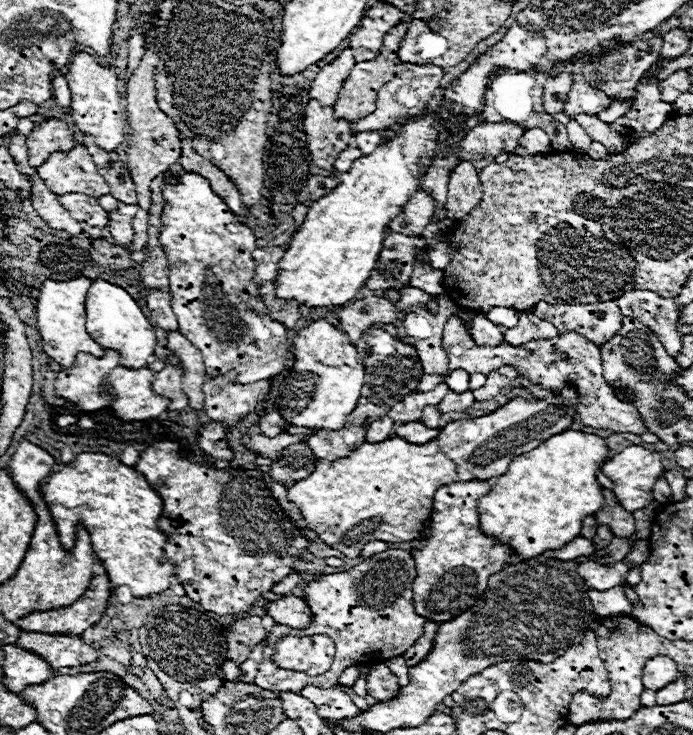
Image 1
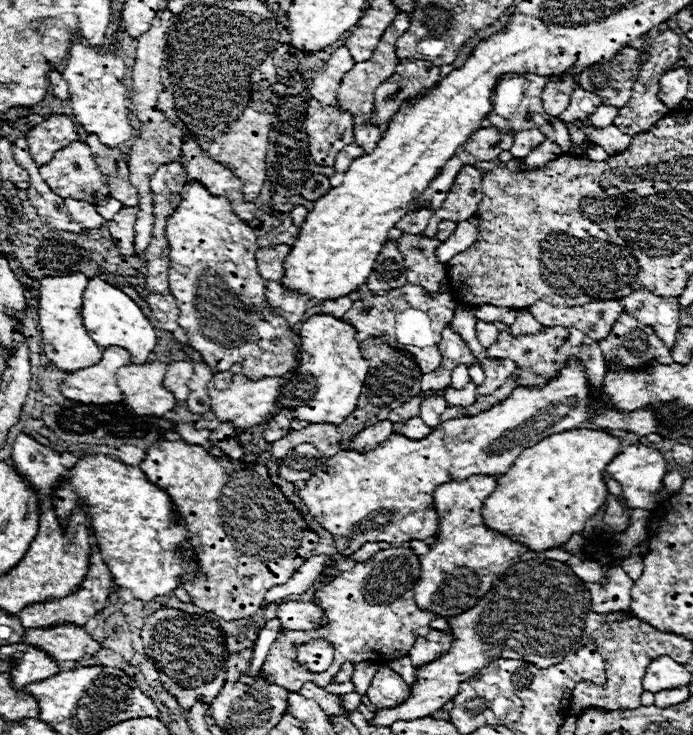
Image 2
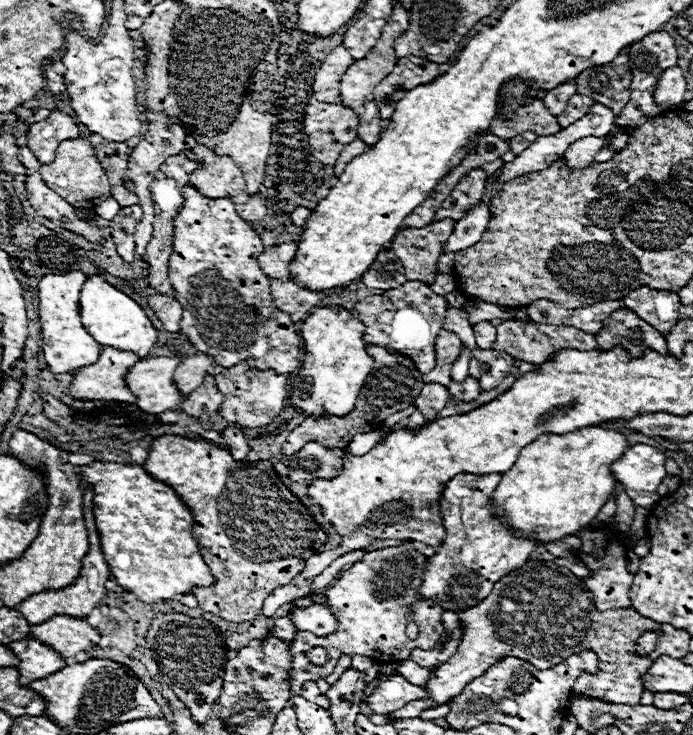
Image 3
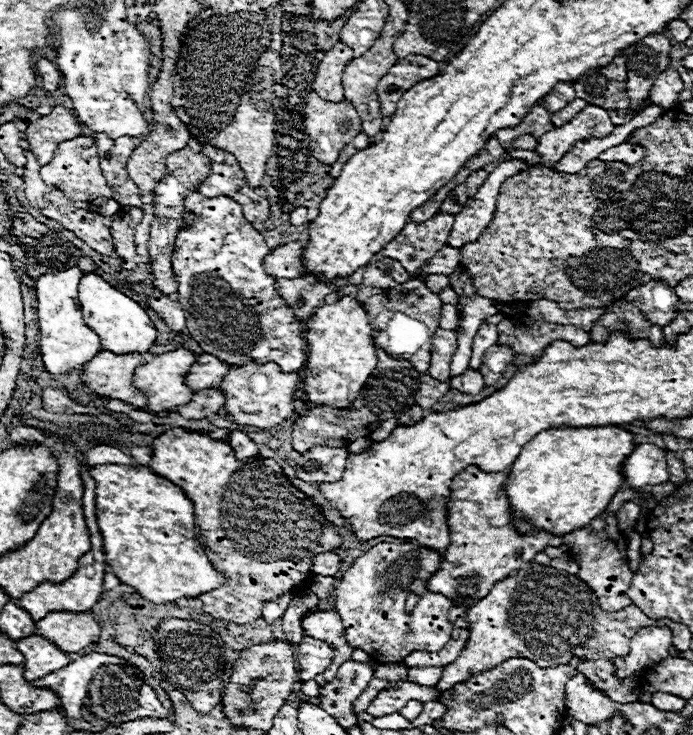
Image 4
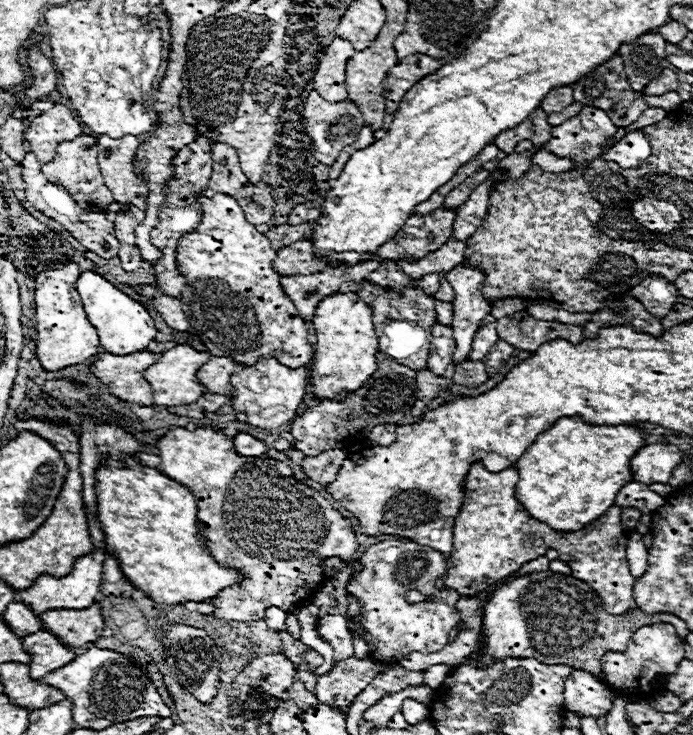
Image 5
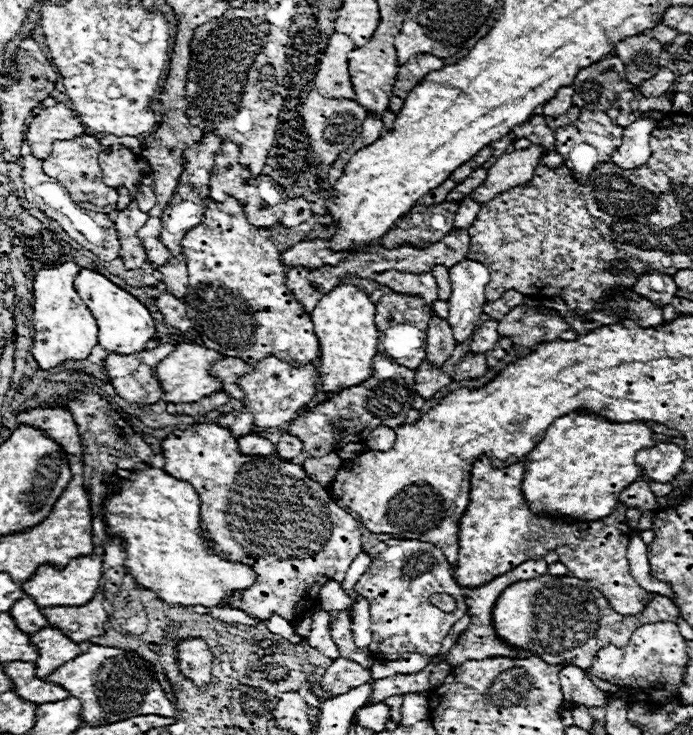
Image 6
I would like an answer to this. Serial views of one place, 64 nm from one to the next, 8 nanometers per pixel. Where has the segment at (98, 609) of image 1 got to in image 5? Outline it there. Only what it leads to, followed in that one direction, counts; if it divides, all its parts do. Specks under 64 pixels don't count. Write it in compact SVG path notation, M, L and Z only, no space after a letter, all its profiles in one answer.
M92 554L80 556L74 562L74 568L68 576L64 578L52 578L52 576L40 576L32 588L20 592L20 600L30 606L30 610L40 616L46 610L56 610L56 608L66 608L66 610L84 610L96 602L96 596L100 592L102 584L102 560L96 560Z

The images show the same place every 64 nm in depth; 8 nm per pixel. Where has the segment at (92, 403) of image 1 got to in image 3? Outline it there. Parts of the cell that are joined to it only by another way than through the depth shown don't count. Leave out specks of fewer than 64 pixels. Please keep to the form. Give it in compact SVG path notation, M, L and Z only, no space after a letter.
M106 346L100 360L72 374L70 396L80 400L134 402L134 394L124 384L124 374L140 358L134 352L124 352Z

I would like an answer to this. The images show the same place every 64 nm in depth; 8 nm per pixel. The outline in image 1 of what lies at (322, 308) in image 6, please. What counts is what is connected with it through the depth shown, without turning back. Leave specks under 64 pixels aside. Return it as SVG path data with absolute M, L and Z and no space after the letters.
M316 320L302 328L292 340L292 354L292 370L272 396L274 410L278 410L290 426L304 426L310 430L344 428L346 416L356 408L364 384L364 366L356 360L358 354L348 342L348 336L326 320Z

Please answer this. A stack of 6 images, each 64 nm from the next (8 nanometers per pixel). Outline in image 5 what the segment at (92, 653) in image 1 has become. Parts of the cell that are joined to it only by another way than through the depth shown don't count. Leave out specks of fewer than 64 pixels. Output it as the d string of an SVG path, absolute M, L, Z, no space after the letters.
M98 602L86 610L48 610L40 616L42 630L52 632L68 648L96 642L104 632L104 618Z

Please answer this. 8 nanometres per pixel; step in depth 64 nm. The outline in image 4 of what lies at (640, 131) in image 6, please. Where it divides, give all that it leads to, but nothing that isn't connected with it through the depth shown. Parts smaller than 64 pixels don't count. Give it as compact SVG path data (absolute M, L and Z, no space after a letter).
M622 142L614 148L608 148L598 156L602 162L624 162L624 164L636 164L644 158L644 150L640 146L632 146L630 142Z

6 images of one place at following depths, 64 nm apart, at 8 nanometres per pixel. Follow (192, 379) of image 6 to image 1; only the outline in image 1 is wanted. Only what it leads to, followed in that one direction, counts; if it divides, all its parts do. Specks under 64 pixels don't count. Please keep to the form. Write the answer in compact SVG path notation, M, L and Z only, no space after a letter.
M124 366L114 368L102 388L112 388L112 402L110 408L114 416L126 422L134 420L152 420L158 418L168 408L168 400L156 396L150 388L152 378L156 376L150 368L130 370Z

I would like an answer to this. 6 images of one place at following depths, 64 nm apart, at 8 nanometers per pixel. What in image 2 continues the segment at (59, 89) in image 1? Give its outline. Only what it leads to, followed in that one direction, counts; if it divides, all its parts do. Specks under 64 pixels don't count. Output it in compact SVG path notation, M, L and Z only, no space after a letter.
M50 72L50 90L58 100L68 100L68 84L58 72Z

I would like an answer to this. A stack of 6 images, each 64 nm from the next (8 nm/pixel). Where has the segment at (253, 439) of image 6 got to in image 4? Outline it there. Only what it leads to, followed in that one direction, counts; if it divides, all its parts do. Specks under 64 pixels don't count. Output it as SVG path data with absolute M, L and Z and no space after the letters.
M232 430L228 436L226 436L228 444L232 444L232 450L234 450L234 456L238 460L244 460L244 458L250 458L250 456L256 456L258 454L258 446L240 430Z

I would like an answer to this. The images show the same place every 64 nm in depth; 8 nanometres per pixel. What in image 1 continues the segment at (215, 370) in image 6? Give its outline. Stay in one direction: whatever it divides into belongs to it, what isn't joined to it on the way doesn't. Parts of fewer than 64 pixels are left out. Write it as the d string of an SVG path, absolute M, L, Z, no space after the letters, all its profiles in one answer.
M166 366L152 380L152 390L170 400L168 410L186 408L186 394L182 390L182 370L180 366Z

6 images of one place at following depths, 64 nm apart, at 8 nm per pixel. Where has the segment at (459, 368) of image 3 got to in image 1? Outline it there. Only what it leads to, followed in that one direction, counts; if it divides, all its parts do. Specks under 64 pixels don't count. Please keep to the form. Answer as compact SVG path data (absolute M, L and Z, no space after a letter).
M454 370L454 372L450 374L450 378L446 380L446 384L448 384L450 390L454 390L454 392L466 392L466 390L468 390L468 378L470 378L468 372L464 372L464 370Z

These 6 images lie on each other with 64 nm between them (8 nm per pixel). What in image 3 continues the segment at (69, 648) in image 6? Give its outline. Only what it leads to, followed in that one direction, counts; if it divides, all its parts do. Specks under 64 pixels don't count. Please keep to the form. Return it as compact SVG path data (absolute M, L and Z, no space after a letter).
M24 638L20 642L10 642L8 650L20 658L18 680L22 686L26 686L34 680L42 680L44 676L50 676L66 666L66 662L54 650L50 650L48 646L44 646L38 640Z

